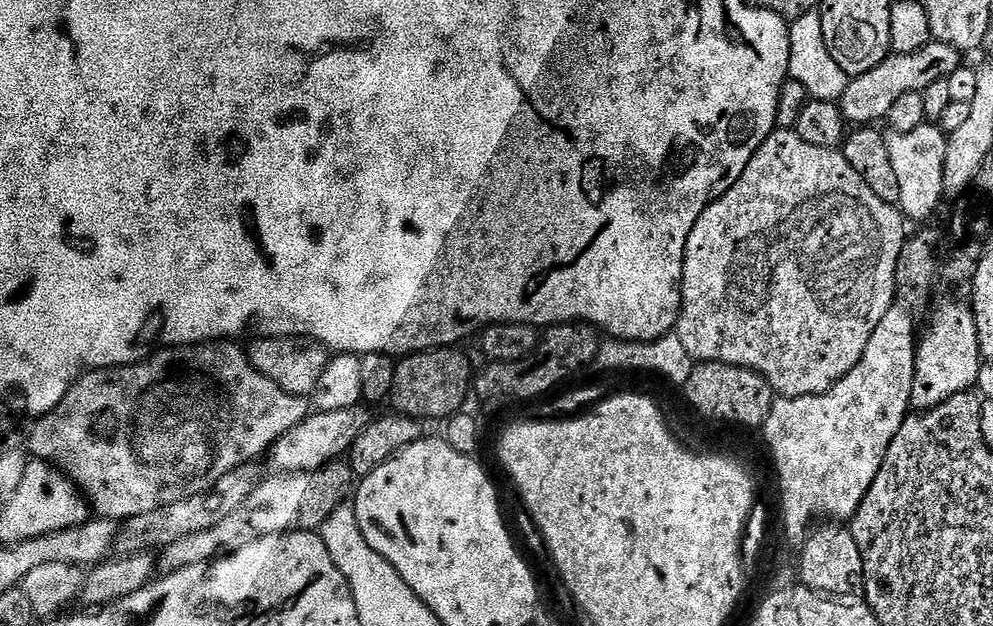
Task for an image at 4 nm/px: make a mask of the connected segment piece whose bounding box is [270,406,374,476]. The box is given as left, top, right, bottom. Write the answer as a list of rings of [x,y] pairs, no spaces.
[[[361,406],[337,412],[317,411],[309,415],[304,423],[293,428],[272,448],[270,461],[278,471],[284,472],[280,474],[288,476],[311,474],[327,468],[329,464],[347,457],[351,450],[350,442],[354,442],[354,438],[359,438],[371,426],[374,416],[367,410],[369,411],[367,407]]]

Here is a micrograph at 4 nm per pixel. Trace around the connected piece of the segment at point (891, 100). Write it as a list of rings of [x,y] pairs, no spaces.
[[[935,42],[927,44],[914,54],[889,54],[874,70],[850,80],[845,96],[839,101],[840,109],[849,125],[879,125],[879,120],[883,121],[890,114],[898,98],[903,98],[911,92],[923,94],[932,83],[947,80],[961,67],[961,53],[948,45]]]

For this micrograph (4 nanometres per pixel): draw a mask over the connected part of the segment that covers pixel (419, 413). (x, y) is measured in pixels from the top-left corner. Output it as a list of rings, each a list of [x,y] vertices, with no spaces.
[[[455,347],[436,348],[433,352],[418,352],[403,357],[396,364],[396,377],[392,383],[391,403],[396,403],[395,411],[402,417],[412,417],[415,420],[446,419],[453,417],[465,406],[464,399],[474,384],[474,371],[472,364]]]

